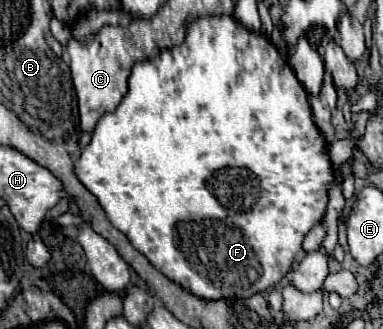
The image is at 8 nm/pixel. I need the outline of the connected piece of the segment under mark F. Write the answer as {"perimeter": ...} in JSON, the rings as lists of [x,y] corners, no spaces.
{"perimeter":[[[198,17],[188,29],[180,45],[164,49],[158,57],[142,63],[134,63],[128,77],[128,93],[114,113],[104,115],[88,143],[76,161],[76,177],[80,183],[96,195],[110,223],[122,231],[130,243],[170,281],[182,285],[188,293],[202,297],[206,301],[232,299],[232,297],[252,297],[272,285],[276,285],[294,263],[296,253],[302,249],[302,241],[308,231],[320,223],[326,213],[328,187],[334,179],[332,163],[326,151],[326,141],[312,121],[312,111],[308,105],[308,95],[298,83],[294,71],[290,69],[286,57],[280,55],[276,45],[254,31],[248,31],[234,17]]]}

